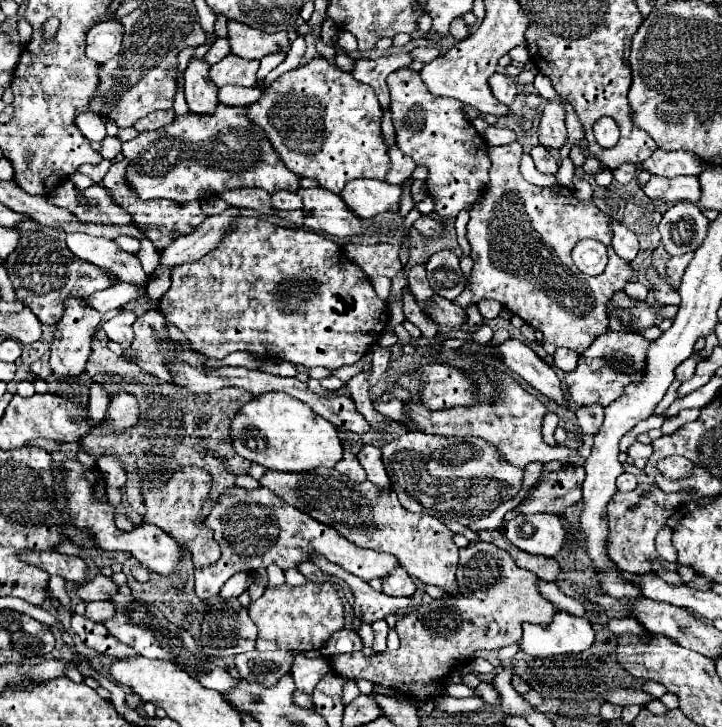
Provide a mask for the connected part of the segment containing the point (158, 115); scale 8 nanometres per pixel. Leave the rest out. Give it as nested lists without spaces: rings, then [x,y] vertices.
[[[157,110],[153,114],[143,116],[141,120],[135,122],[137,132],[151,132],[151,130],[159,130],[161,126],[167,126],[169,122],[173,122],[175,112],[173,110]]]

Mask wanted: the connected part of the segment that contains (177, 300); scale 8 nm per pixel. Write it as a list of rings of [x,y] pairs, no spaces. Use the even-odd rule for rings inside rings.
[[[239,218],[237,220],[237,228],[235,232],[231,232],[229,236],[225,236],[225,240],[211,250],[205,258],[197,260],[197,262],[185,262],[181,266],[177,266],[173,270],[171,276],[171,288],[165,292],[165,296],[159,300],[159,308],[161,312],[165,312],[165,318],[169,322],[173,322],[183,334],[187,334],[187,338],[191,340],[193,350],[209,356],[209,358],[225,358],[231,352],[251,352],[259,358],[271,358],[271,360],[287,360],[291,364],[301,364],[305,368],[313,368],[313,366],[323,366],[327,370],[337,370],[345,364],[355,364],[359,362],[371,346],[375,346],[387,326],[387,304],[377,296],[377,292],[373,290],[369,278],[365,276],[365,272],[349,262],[343,254],[341,248],[323,238],[321,234],[313,232],[313,230],[303,230],[303,228],[283,228],[283,226],[275,226],[271,222],[265,222],[261,218]],[[329,250],[339,250],[335,256]]]

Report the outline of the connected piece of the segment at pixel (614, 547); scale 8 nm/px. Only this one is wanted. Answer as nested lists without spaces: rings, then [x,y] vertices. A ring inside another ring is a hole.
[[[639,484],[633,492],[617,492],[607,508],[607,556],[613,558],[613,562],[633,576],[641,576],[645,572],[651,572],[651,558],[657,558],[655,550],[655,536],[661,526],[665,526],[665,520],[679,508],[681,502],[685,502],[689,494],[667,494],[661,488],[653,484]]]

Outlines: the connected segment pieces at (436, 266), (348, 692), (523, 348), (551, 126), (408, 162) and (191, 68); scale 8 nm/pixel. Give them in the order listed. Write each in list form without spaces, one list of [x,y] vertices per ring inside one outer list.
[[[441,250],[427,260],[427,280],[431,290],[447,300],[455,300],[467,284],[459,268],[459,258],[449,250]]]
[[[349,680],[348,682],[345,682],[343,688],[343,697],[342,697],[344,705],[345,706],[348,705],[352,700],[354,700],[360,694],[361,693],[354,680]]]
[[[509,338],[497,350],[503,354],[503,362],[509,370],[519,374],[525,382],[529,382],[537,392],[547,396],[551,402],[569,408],[555,370],[549,364],[545,364],[527,344]]]
[[[547,102],[539,124],[539,144],[545,148],[563,148],[565,142],[565,108],[557,102]]]
[[[393,146],[389,150],[389,158],[391,158],[391,170],[385,176],[385,182],[387,184],[403,184],[403,180],[407,180],[411,176],[411,172],[415,170],[413,158],[401,154],[401,150],[397,150],[397,146]]]
[[[191,60],[185,70],[185,100],[193,114],[213,114],[219,104],[217,86],[209,80],[209,64]]]

